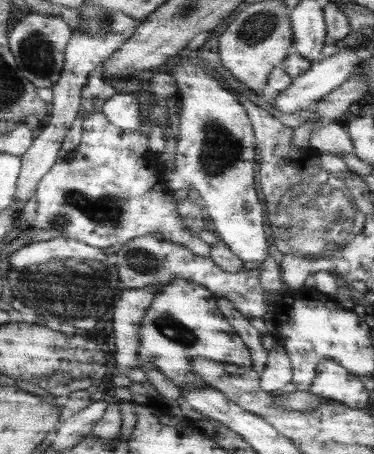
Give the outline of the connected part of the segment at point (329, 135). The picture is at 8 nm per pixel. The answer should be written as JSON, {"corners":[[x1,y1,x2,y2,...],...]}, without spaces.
{"corners":[[336,122,322,124,313,128,308,147,319,154,333,154,340,156,352,150,350,137]]}

